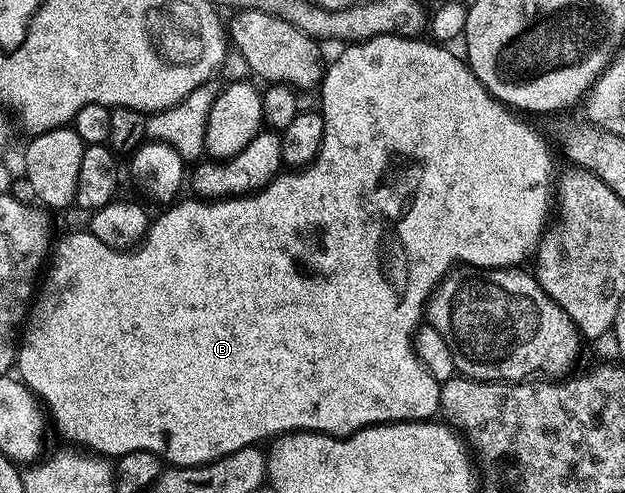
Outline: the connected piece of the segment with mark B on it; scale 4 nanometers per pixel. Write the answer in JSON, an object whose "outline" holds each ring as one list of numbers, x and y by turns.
{"outline":[[381,35,381,36,380,36,380,37,372,37,372,38,371,38,371,39,367,39,367,40,366,40,366,42,365,42,365,43,352,43,352,44,349,44,349,45,346,45,346,46,343,46,343,47,342,47,342,48,341,48,341,49,342,49,342,50,343,50,343,51,342,51,342,52,340,52,340,53,339,53,339,55,338,55,338,56,336,56,336,57,335,57,335,59,334,59,334,60,332,60,332,61,331,61,331,63,330,63,330,60,329,60,329,63,328,63,328,66,327,66,327,67,326,67,326,68,325,68,325,71,324,71,324,74,323,74,323,77,322,77,322,81,321,81,321,84,320,84,320,92,321,92,321,91,322,91,322,104,320,104,320,110,321,110,321,113,322,113,322,120,323,120,323,121,324,121,324,137,323,137,323,138,322,138,322,144,321,144,321,145,320,145,320,149,319,149,319,150,318,150,318,156,317,156,317,157,316,157,316,158,315,158,315,159,313,159,313,160,312,160,312,161,311,161,311,162,310,162,310,163,307,163,307,164,306,164,306,166,305,166,305,167,303,167,303,168,301,168,301,169,294,169,294,170,291,170,291,171,290,171,290,172,289,172,289,173,290,173,290,174,291,174,291,175,286,175,286,174,287,174,287,173,280,173,280,174,278,174,278,176,277,176,277,177,276,177,276,178,274,178,274,180,272,180,272,181,271,181,271,182,270,182,270,183,269,183,269,185,267,185,267,187,263,187,263,188,262,188,262,190,261,190,261,191,256,191,256,192,254,192,254,194,252,194,252,195,244,195,244,196,241,196,241,197,235,197,235,198,232,198,232,199,220,199,220,200,217,200,217,201,199,201,199,200,198,200,198,199,197,199,197,198,194,198,194,197,190,197,190,200,188,200,188,201,187,201,187,203,182,203,182,202,183,202,183,201,178,201,178,202,175,202,175,203,174,203,174,204,173,204,173,205,170,205,170,206,167,206,167,207,166,207,166,208,165,208,165,210,163,210,163,211,166,211,166,212,164,212,164,213,163,213,163,215,162,215,162,216,160,216,160,217,159,217,159,219,158,219,158,216,157,216,157,218,155,218,155,219,154,219,154,220,153,220,153,222,151,222,151,225,150,225,150,229,149,229,149,231,147,231,147,233,146,233,146,237,145,237,145,239,143,239,143,240,142,240,142,242,141,242,141,244,140,244,140,246,139,246,139,247,138,247,138,248,137,248,137,249,131,249,131,250,128,250,128,251,117,251,117,250,116,250,116,249,112,249,112,248,111,248,111,247,109,247,109,246,108,246,108,245,104,245,104,241,100,241,100,240,99,240,99,239,97,239,97,237,96,237,96,236,95,236,95,235,91,235,91,234,90,234,90,232,89,232,89,230,86,230,86,229,82,229,82,231,74,231,74,232,72,232,72,233,71,233,71,235,66,235,66,236,64,236,64,237,63,237,63,239,62,239,62,240,60,240,60,241,59,241,59,243,58,243,58,240,57,240,57,242,55,242,55,243,54,243,54,244,53,244,53,247,52,247,52,258,51,258,51,259,50,259,50,260,49,260,49,263,48,263,48,266,47,266,47,267,46,267,46,268,45,268,45,271,44,271,44,278,43,278,43,279,42,279,42,280,41,280,41,283,40,283,40,293,38,293,38,294,35,294,35,296,34,296,34,298,33,298,33,300,32,300,32,306,31,306,31,308,30,308,30,310,29,310,29,312,28,312,28,314,27,314,27,316,26,316,26,322,25,322,25,324,24,324,24,330,23,330,23,331,22,331,22,332,21,332,21,335,20,335,20,346,19,346,19,349,18,349,18,357,17,357,17,360,16,360,16,375,17,375,17,378,19,378,19,379,21,379,21,380,22,380,22,382,23,382,23,383,25,383,25,384,26,384,26,386,27,386,27,387,29,387,29,388,30,388,30,390,31,390,31,391,33,391,33,392,34,392,34,394,35,394,35,395,37,395,37,396,39,396,39,397,40,397,40,399,41,399,41,402,42,402,42,403,43,403,43,404,44,404,44,407,45,407,45,410,46,410,46,411,47,411,47,412,48,412,48,415,49,415,49,418,50,418,50,419,51,419,51,420,52,420,52,423,53,423,53,426,54,426,54,423,55,423,55,425,56,425,56,426,58,426,58,427,59,427,59,429,60,429,60,430,62,430,62,431,63,431,63,433,64,433,64,434,66,434,66,435,67,435,67,437,68,437,68,438,70,438,70,439,71,439,71,441,72,441,72,442,74,442,74,443,71,443,71,444,74,444,74,445,81,445,81,446,82,446,82,447,83,447,83,448,86,448,86,449,89,449,89,450,90,450,90,451,91,451,91,452,94,452,94,453,97,453,97,454,99,454,99,455,101,455,101,456,103,456,103,457,117,457,117,456,119,456,119,455,123,455,123,454,124,454,124,453,136,453,136,452,137,452,137,451,151,451,151,452,152,452,152,453,156,453,156,454,157,454,157,455,159,455,159,457,160,457,160,458,161,458,161,459,162,459,162,460,164,460,164,461,165,461,165,462,166,462,166,463,167,463,167,464,169,464,169,466,172,466,172,467,195,467,195,466,196,466,196,465,204,465,204,464,205,464,205,463,211,463,211,462,212,462,212,461,216,461,216,460,217,460,217,459,219,459,219,458,220,458,220,457,224,457,224,456,225,456,225,455,227,455,227,454,228,454,228,453,236,453,236,449,244,449,244,448,245,448,245,447,252,447,252,446,255,446,255,445,258,445,258,444,261,444,261,443,262,443,262,442,263,442,263,441,262,441,262,440,261,440,261,439,266,439,266,440,265,440,265,441,270,441,270,440,273,440,273,439,274,439,274,438,275,438,275,437,277,437,277,436,280,436,280,435,285,435,285,434,287,434,287,433,289,433,289,432,292,432,292,431,319,431,319,433,321,433,321,434,322,434,322,435,337,435,337,436,339,436,339,437,345,437,345,436,347,436,347,435,352,435,352,434,354,434,354,432,356,432,356,431,362,431,362,430,364,430,364,429,365,429,365,428,366,428,366,427,376,427,376,426,378,426,378,424,380,424,380,423,409,423,409,422,411,422,411,421,430,421,430,420,433,420,433,419,434,419,434,418,435,418,435,416,437,416,437,415,438,415,438,414,439,414,439,410,438,410,438,406,439,406,439,405,440,405,440,389,441,389,441,388,442,388,442,384,440,384,440,383,437,383,437,381,435,381,435,379,433,379,433,377,432,377,432,376,430,376,430,374,429,374,429,373,428,373,428,369,424,369,424,365,423,365,423,364,422,364,422,362,421,362,421,361,419,361,419,360,418,360,418,358,417,358,417,357,416,357,416,356,415,356,415,354,414,354,414,348,413,348,413,346,412,346,412,338,413,338,413,337,414,337,414,335,415,335,415,333,416,333,416,332,417,332,417,330,418,330,418,328,419,328,419,326,420,326,420,324,421,324,421,323,422,323,422,322,423,322,423,319,424,319,424,306,425,306,425,305,426,305,426,303,427,303,427,301,428,301,428,298,429,298,429,296,430,296,430,294,431,294,431,292,432,292,432,291,433,291,433,289,434,289,434,287,436,287,436,286,437,286,437,285,438,285,438,284,439,284,439,283,440,283,440,282,441,282,441,281,442,281,442,280,443,280,443,279,444,279,444,278,445,278,445,275,446,275,446,272,447,272,447,271,448,271,448,270,449,270,449,269,450,269,450,268,453,268,453,267,454,267,454,266,455,266,455,265,465,265,465,266,467,266,467,267,504,267,504,268,508,268,508,267,518,267,518,266,519,266,519,265,522,265,522,264,525,264,525,263,522,263,522,262,524,262,524,261,525,261,525,259,526,259,526,258,528,258,528,257,529,257,529,255,530,255,530,258,531,258,531,256,533,256,533,255,534,255,534,254,535,254,535,251,536,251,536,248,537,248,537,246,538,246,538,244,539,244,539,242,540,242,540,240,541,240,541,237,542,237,542,233,543,233,543,230,544,230,544,228,545,228,545,227,546,227,546,226,547,226,547,223,548,223,548,215,547,215,547,219,546,219,546,209,547,209,547,207,548,207,548,195,549,195,549,193,550,193,550,196,551,196,551,193,552,193,552,187,551,187,551,183,552,183,552,175,551,175,551,179,550,179,550,151,549,151,549,149,548,149,548,148,546,148,546,143,545,143,545,141,544,141,544,140,542,140,542,139,541,139,541,137,540,137,540,136,538,136,538,135,537,135,537,133,536,133,536,132,534,132,534,131,533,131,533,129,532,129,532,128,530,128,530,127,529,127,529,125,528,125,528,124,526,124,526,123,525,123,525,121,524,121,524,120,522,120,522,119,517,119,517,117,518,117,518,118,522,118,522,117,519,117,519,116,518,116,518,115,517,115,517,114,515,114,515,112,514,112,514,111,513,111,513,110,511,110,511,108,509,108,509,107,507,107,507,106,506,106,506,104,504,104,504,103,502,103,502,102,501,102,501,101,499,101,499,100,498,100,498,99,496,99,496,98,494,98,494,96,493,96,493,95,490,95,490,94,489,94,489,93,488,93,488,92,487,92,487,91,486,91,486,87,485,87,485,85,484,85,484,84,483,84,483,83,482,83,482,82,480,82,480,81,479,81,479,80,478,80,478,79,477,79,477,77,475,77,475,76,474,76,474,74,472,74,472,73,471,73,471,71,470,71,470,65,469,65,469,63,467,63,467,62,466,62,466,60,465,60,465,58,462,58,462,57,459,57,459,56,458,56,458,59,457,59,457,57,456,57,456,56,454,56,454,55,453,55,453,53,452,53,452,52,450,52,450,51,449,51,449,49,448,49,448,48,446,48,446,47,449,47,449,46,446,46,446,45,439,45,439,44,438,44,438,43,437,43,437,42,434,42,434,41,429,41,429,42,430,42,430,43,425,43,425,41,424,41,424,40,425,40,425,38,422,38,422,37,419,37,419,38,417,38,417,39,408,39,408,38,405,38,405,37,403,37,403,36,400,36,400,35]]}

